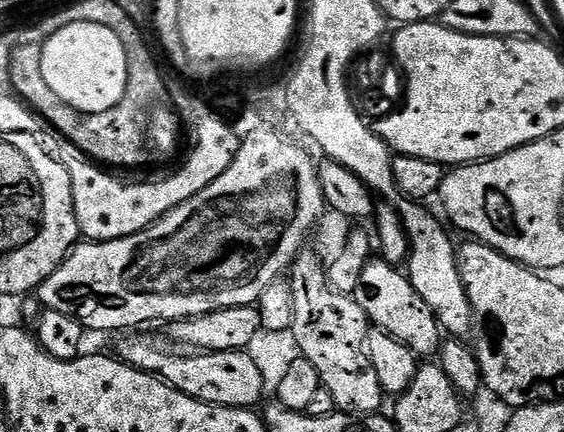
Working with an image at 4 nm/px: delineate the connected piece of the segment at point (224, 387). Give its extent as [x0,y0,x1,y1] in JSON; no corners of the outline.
[119,331,266,409]

